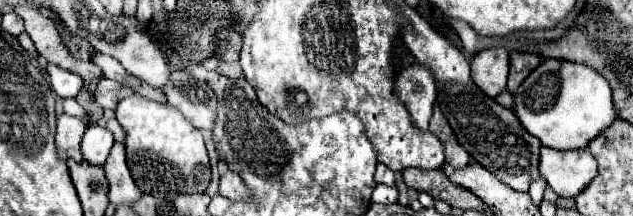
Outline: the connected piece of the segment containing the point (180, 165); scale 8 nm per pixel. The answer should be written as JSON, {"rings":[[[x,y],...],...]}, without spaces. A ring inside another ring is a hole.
{"rings":[[[133,94],[117,104],[117,122],[123,126],[123,130],[127,134],[127,140],[125,140],[127,166],[131,170],[135,184],[139,186],[139,190],[143,194],[167,198],[167,196],[175,196],[175,194],[193,194],[195,190],[205,192],[205,188],[211,182],[211,166],[209,166],[203,134],[193,124],[189,124],[181,116],[181,112],[177,112],[177,108],[173,108],[171,104],[147,100],[141,94]]]}

